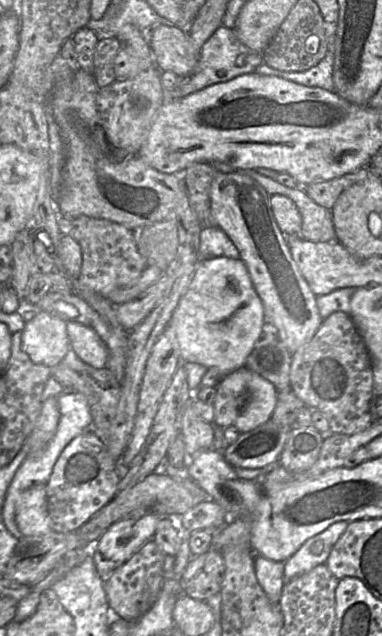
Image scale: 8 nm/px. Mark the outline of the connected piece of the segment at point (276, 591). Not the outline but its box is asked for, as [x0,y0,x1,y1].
[254,553,285,603]

